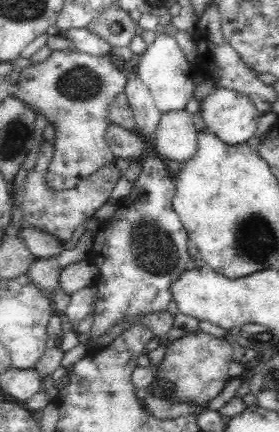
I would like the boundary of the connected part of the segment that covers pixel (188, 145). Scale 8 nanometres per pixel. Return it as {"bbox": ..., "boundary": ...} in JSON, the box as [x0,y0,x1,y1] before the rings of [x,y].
{"bbox":[152,109,198,162],"boundary":[[[185,109],[162,113],[155,131],[152,151],[167,162],[187,162],[198,152],[198,131]]]}

